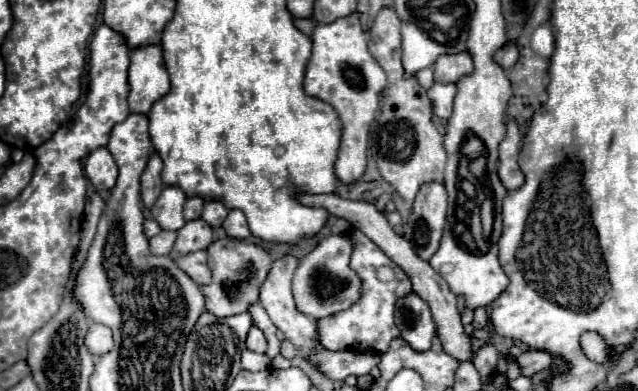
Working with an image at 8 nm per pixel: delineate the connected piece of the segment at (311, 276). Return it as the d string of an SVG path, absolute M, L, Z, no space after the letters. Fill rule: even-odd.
M329 234L323 240L317 242L317 246L301 258L301 264L295 272L295 304L297 310L319 320L325 316L333 316L337 312L343 312L345 308L351 308L361 298L361 278L353 268L349 268L353 252L353 242L349 236L341 234Z

